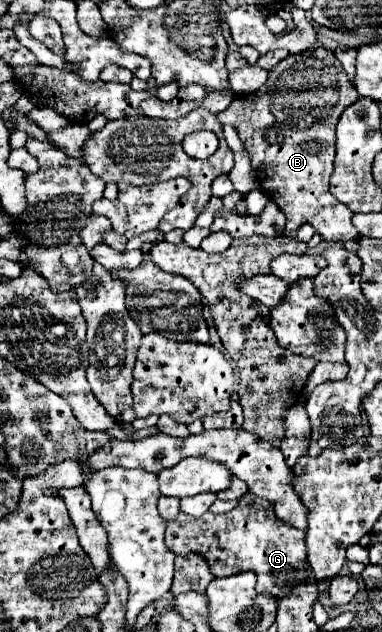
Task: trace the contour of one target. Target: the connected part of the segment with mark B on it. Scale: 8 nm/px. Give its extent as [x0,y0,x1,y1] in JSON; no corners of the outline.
[217,46,359,250]

